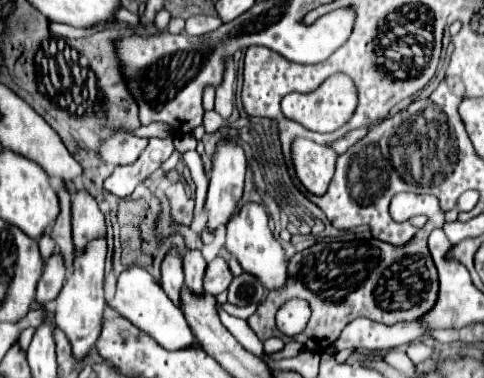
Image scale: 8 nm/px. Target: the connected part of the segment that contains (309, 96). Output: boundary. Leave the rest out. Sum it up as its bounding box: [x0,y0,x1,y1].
[282,73,358,133]

